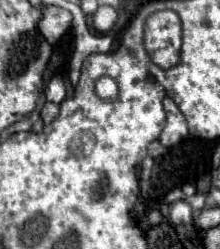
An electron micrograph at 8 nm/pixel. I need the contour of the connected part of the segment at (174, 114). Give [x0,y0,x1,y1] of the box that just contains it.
[160,97,188,147]

